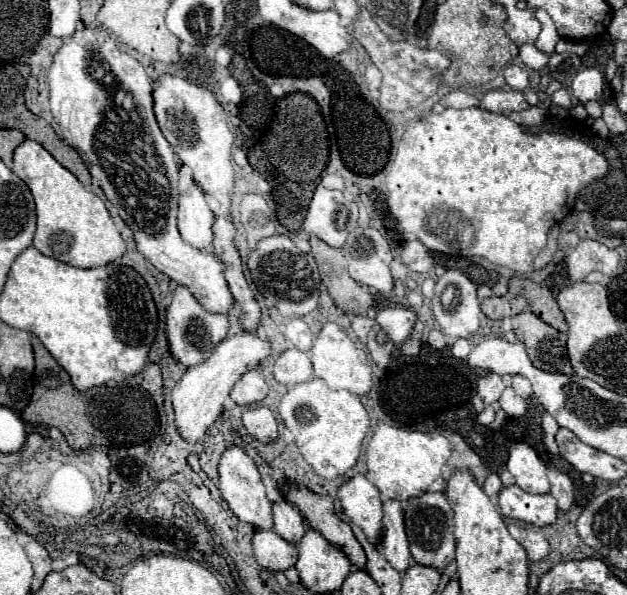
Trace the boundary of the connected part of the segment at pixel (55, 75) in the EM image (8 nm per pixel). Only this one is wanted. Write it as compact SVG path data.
M81 25L53 57L53 65L49 69L49 89L51 113L63 131L65 141L79 153L89 173L99 179L105 197L119 209L119 217L131 227L137 251L143 253L155 269L175 279L179 285L189 287L205 309L213 313L229 313L235 303L223 279L221 261L211 253L185 243L177 231L177 159L153 119L153 81L145 73L143 65L121 51L109 31Z

